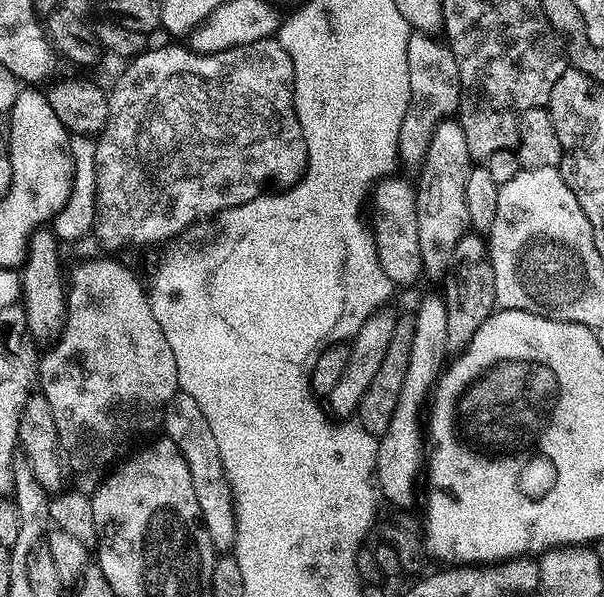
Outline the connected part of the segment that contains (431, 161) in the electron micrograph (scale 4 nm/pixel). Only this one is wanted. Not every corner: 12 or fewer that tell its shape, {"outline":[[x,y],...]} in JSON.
{"outline":[[461,123],[433,129],[415,181],[419,256],[440,279],[469,229]]}

